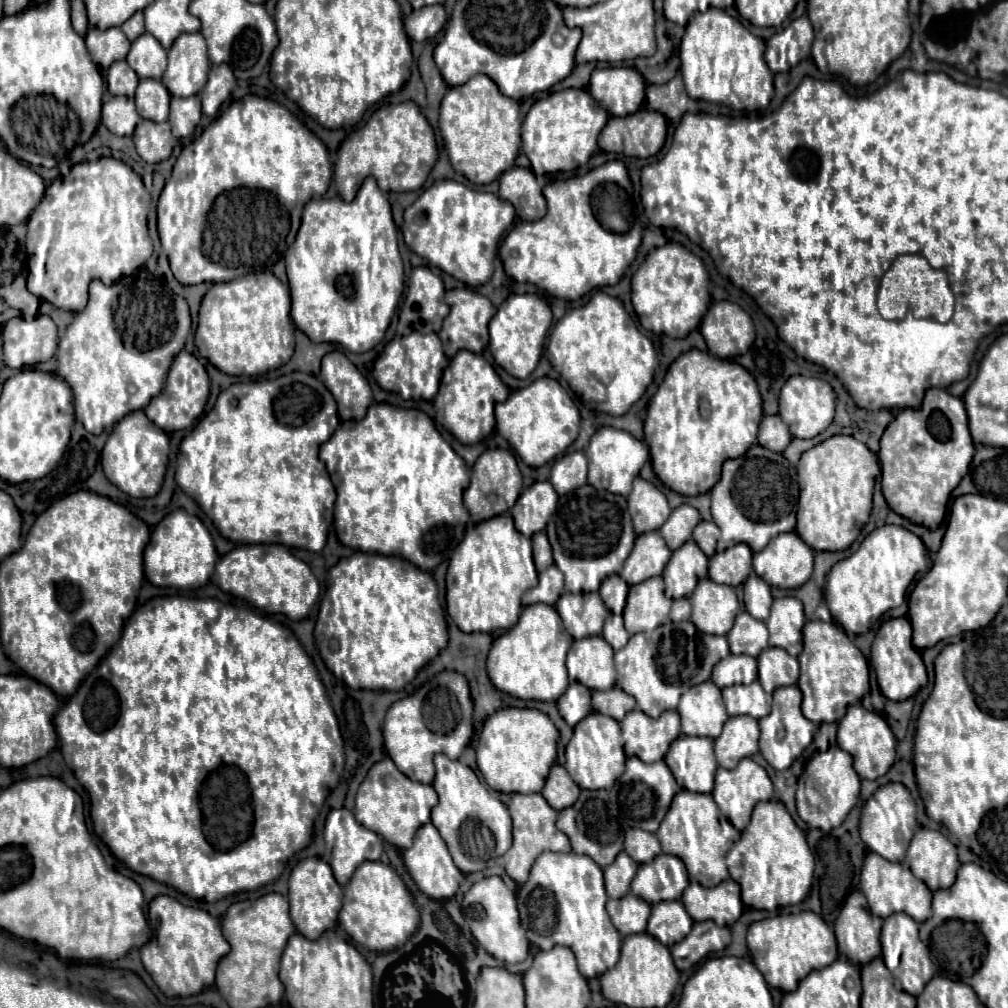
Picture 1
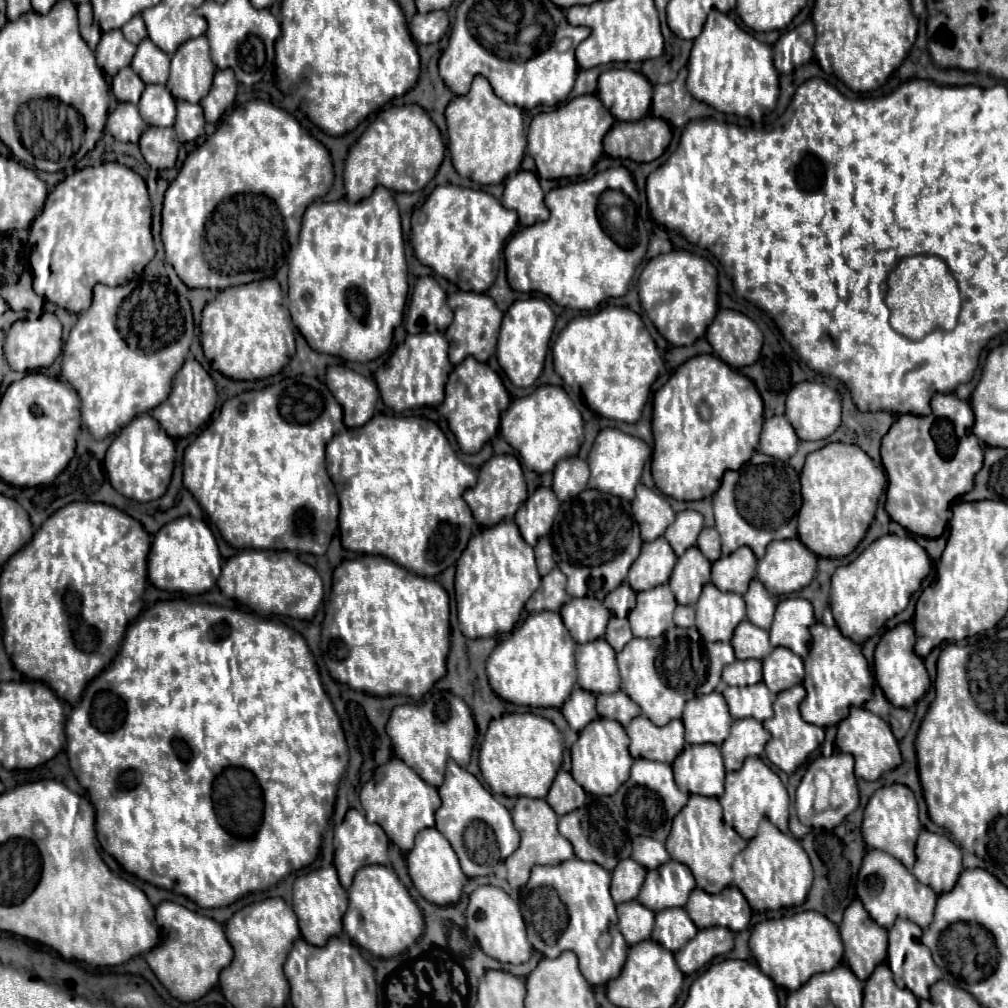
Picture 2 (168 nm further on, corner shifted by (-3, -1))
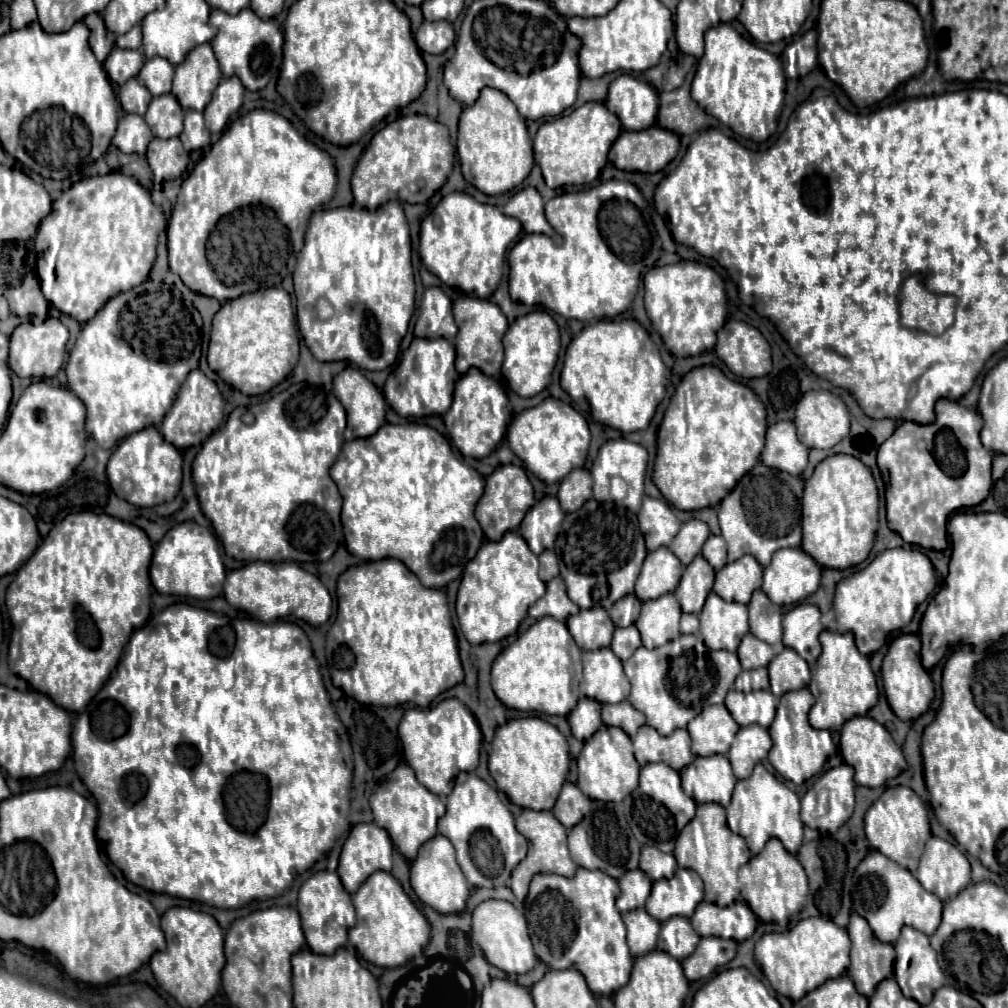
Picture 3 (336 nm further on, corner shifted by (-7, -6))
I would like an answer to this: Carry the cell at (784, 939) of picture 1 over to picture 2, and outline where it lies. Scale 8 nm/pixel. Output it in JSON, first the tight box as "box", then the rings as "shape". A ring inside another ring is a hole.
{"box":[750,911,842,991],"shape":[[[802,911],[782,919],[770,919],[758,923],[750,935],[750,951],[758,967],[778,985],[788,991],[796,991],[806,979],[816,973],[832,971],[842,961],[842,939],[838,927],[818,915],[816,911]]]}

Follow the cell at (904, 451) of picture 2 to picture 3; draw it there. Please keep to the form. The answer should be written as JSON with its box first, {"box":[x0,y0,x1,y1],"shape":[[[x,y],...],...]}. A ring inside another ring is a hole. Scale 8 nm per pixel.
{"box":[878,398,992,550],"shape":[[[940,398],[936,404],[936,420],[932,424],[916,424],[902,422],[894,434],[880,446],[878,450],[878,466],[882,472],[888,472],[888,488],[886,488],[886,510],[888,510],[888,526],[898,532],[904,542],[918,544],[922,548],[944,550],[948,546],[946,540],[946,522],[948,516],[958,508],[968,508],[980,504],[992,486],[990,466],[992,452],[980,442],[982,416],[974,408],[964,408],[958,402]]]}

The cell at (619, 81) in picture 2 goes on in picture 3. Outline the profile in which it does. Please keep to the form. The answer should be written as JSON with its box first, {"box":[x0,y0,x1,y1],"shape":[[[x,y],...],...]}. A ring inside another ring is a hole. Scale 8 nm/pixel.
{"box":[606,74,658,130],"shape":[[[620,74],[608,88],[606,106],[622,120],[624,130],[650,128],[658,114],[658,92],[630,74]]]}

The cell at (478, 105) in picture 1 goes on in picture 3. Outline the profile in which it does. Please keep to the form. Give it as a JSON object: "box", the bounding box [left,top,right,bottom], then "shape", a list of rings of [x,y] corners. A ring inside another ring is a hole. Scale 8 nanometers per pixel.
{"box":[456,88,534,196],"shape":[[[482,88],[480,98],[462,110],[456,152],[466,182],[492,196],[520,186],[534,164],[526,120],[518,114],[512,100],[496,88]]]}

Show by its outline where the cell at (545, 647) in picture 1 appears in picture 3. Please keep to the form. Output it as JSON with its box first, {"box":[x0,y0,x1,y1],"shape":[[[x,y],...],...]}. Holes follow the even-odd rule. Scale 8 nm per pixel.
{"box":[492,616,582,716],"shape":[[[552,616],[540,618],[514,644],[504,648],[492,664],[492,690],[500,702],[514,710],[536,710],[544,714],[568,716],[580,696],[582,650],[574,644],[564,622]]]}

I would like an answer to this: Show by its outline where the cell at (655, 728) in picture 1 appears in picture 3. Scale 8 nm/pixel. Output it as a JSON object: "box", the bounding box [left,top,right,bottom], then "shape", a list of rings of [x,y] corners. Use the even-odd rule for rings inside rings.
{"box":[634,726,694,770],"shape":[[[642,726],[634,736],[634,754],[640,766],[648,762],[664,762],[674,770],[682,770],[694,760],[690,752],[690,736],[684,728],[674,730],[670,736],[660,736],[654,728]]]}

